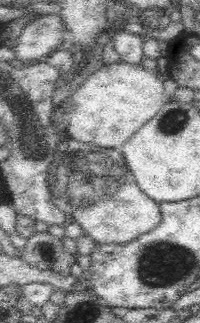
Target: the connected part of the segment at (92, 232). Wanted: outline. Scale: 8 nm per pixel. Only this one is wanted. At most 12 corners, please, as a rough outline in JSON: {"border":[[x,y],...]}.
{"border":[[68,138],[48,184],[96,244],[160,224],[121,151]]}

